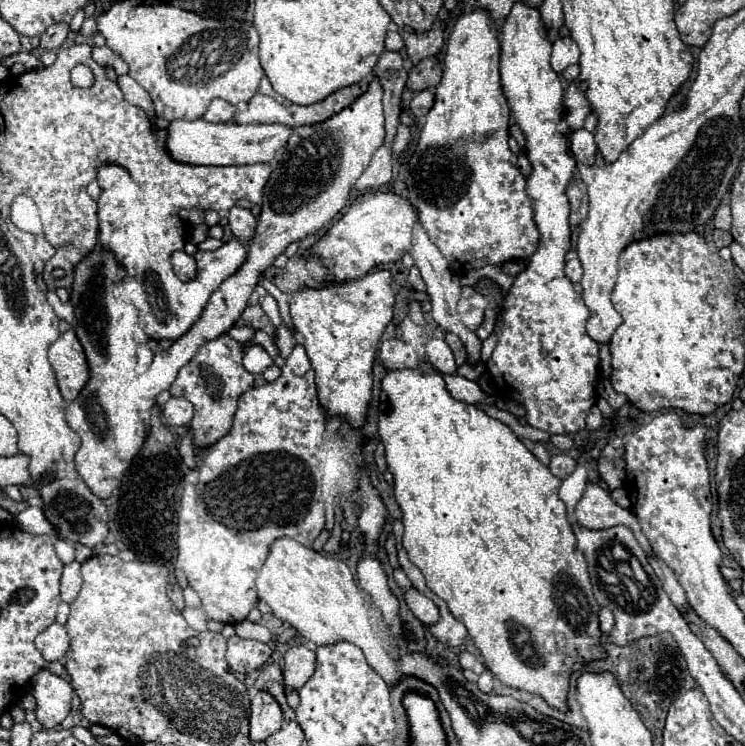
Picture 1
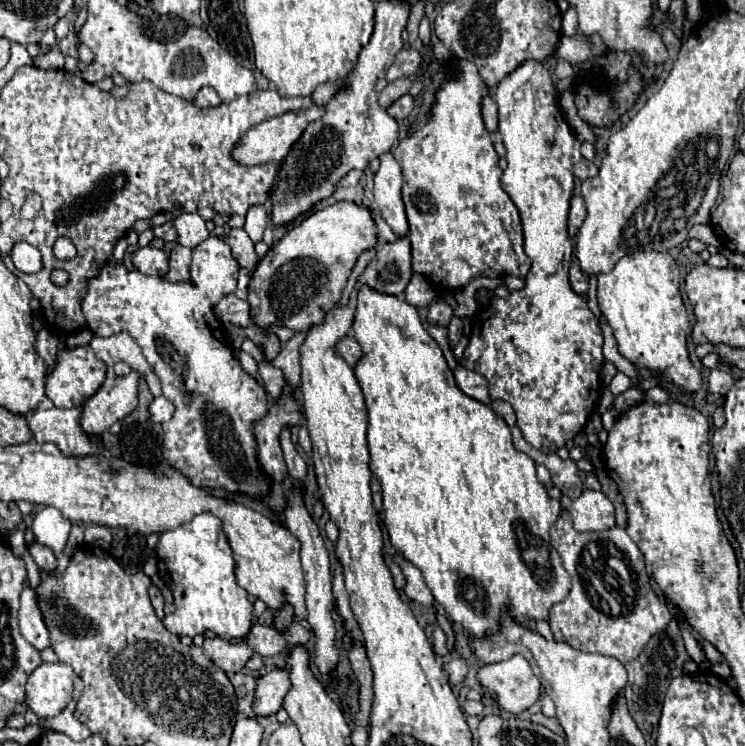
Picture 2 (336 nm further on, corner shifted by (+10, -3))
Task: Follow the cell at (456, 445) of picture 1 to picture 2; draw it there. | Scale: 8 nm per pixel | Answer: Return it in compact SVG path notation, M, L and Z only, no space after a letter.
M360 288L358 292L358 310L356 310L356 318L354 318L354 338L360 342L362 350L364 350L364 358L358 362L358 366L354 368L358 384L364 392L366 398L366 408L368 408L368 448L370 448L370 470L372 474L380 480L382 484L382 496L384 496L384 524L388 528L388 536L390 542L404 554L404 558L408 562L412 562L424 576L424 582L428 584L428 588L432 590L432 596L436 598L436 602L448 612L448 616L452 618L454 624L460 624L466 632L470 632L474 638L482 640L488 636L488 632L500 632L500 620L502 620L502 612L506 610L506 614L518 622L524 624L528 620L548 620L550 618L550 608L558 602L562 602L570 588L570 574L564 570L560 554L552 548L550 544L550 526L556 522L556 518L560 516L560 500L554 500L548 496L546 488L538 482L536 478L536 464L530 456L526 456L524 452L518 452L512 444L512 436L510 436L510 428L506 426L506 422L502 418L498 418L490 406L462 394L454 382L452 370L448 368L442 350L438 348L436 340L432 340L428 336L428 332L424 330L418 312L414 306L410 306L408 302L396 298L396 296L388 296L388 294L380 294L380 292L372 292L370 288Z

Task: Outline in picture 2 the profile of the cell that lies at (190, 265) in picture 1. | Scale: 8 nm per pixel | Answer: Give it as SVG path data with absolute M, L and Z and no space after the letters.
M144 246L132 254L132 262L138 270L148 276L166 276L168 274L168 256L164 250L154 246Z

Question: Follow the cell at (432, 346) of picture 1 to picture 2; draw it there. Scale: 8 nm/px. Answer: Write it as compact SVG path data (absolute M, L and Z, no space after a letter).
M458 366L454 370L454 378L456 378L456 386L470 398L476 398L480 400L482 404L490 404L490 396L488 396L488 388L486 388L486 380L484 376L464 368L464 366Z

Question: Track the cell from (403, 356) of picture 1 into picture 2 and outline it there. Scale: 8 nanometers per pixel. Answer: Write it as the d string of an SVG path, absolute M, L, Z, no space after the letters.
M348 334L346 338L342 338L338 344L336 344L336 352L354 368L358 364L358 360L364 356L362 354L362 348L360 344L356 342L356 338L352 334Z

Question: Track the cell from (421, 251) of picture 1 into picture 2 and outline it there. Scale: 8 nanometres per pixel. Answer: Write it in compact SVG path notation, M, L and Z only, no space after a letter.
M392 154L380 156L380 168L374 176L374 200L380 208L382 218L392 228L396 238L408 236L408 220L404 212L404 202L400 198L402 174L400 166Z

